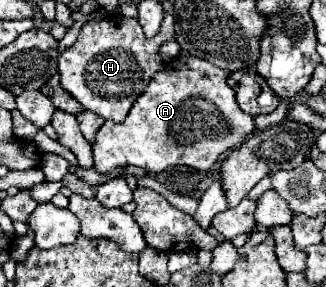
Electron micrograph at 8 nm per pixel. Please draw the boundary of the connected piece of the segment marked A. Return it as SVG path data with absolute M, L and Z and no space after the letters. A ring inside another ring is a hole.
M176 56L164 64L166 70L158 72L148 88L138 96L134 108L128 112L122 124L106 120L96 134L94 142L94 168L98 172L110 172L120 166L140 166L150 172L162 172L170 166L190 166L196 170L210 170L224 152L238 148L254 130L254 118L244 114L234 98L234 90L226 84L228 72L200 60L196 56Z

